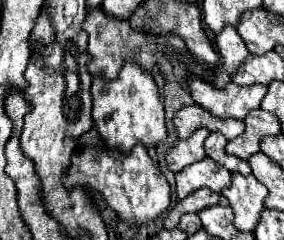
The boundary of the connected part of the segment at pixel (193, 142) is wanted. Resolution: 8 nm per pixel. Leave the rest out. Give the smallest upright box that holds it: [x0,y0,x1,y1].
[165,128,207,172]

